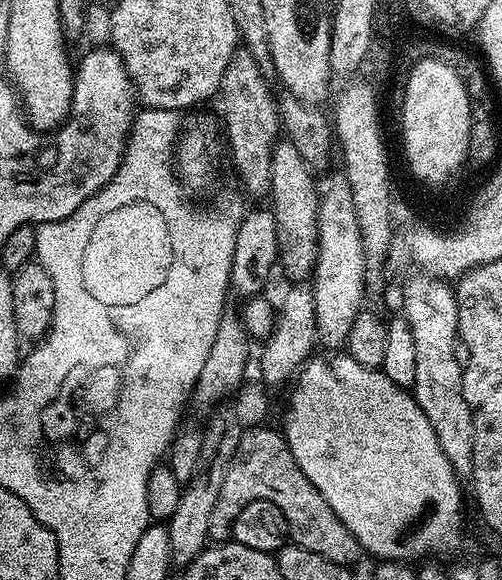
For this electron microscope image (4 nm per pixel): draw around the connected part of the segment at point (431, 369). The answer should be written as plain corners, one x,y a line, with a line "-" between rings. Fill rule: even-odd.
428,275
418,276
404,287
403,309
401,309
402,316
407,318
413,331
413,341
417,343
417,379
413,396
421,407
425,419
429,419
429,427
433,427
433,435
437,435
437,443
441,443
445,459
453,463
456,473
467,475
471,472
473,459
473,415
469,403
465,403
463,398
463,366
460,365
455,350
456,345
460,344
455,291
446,280

